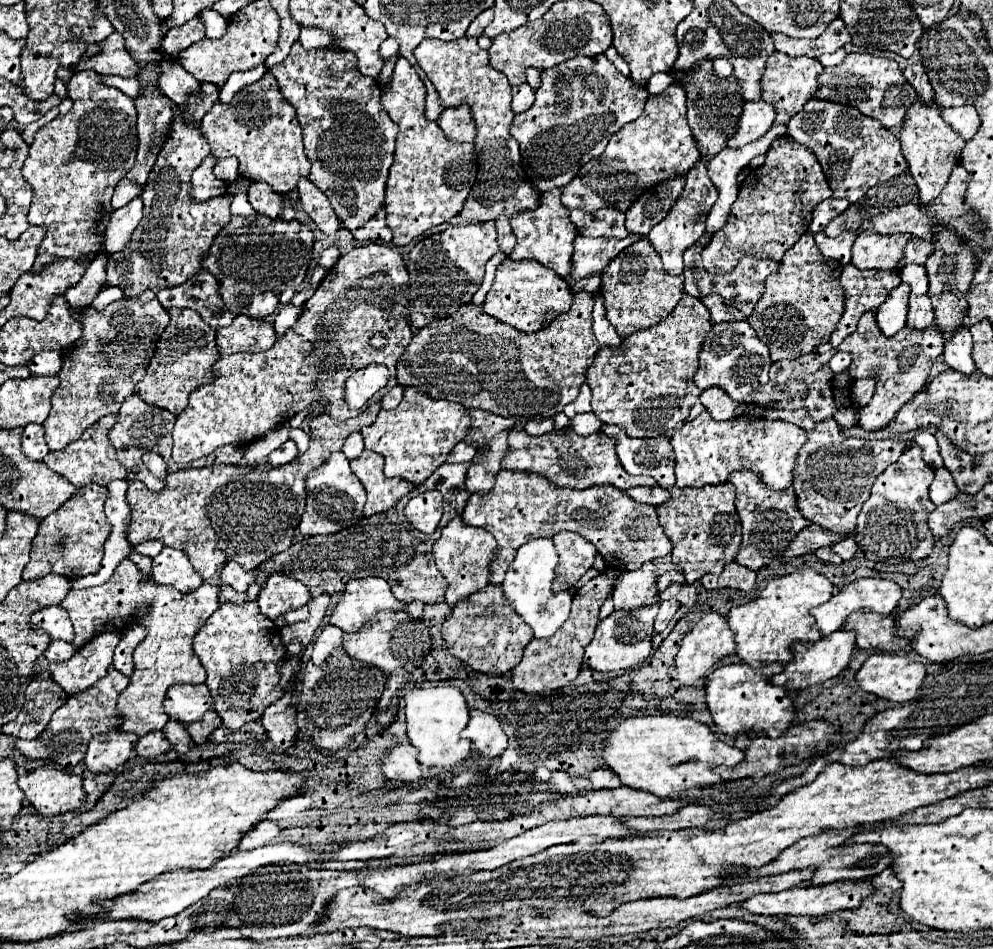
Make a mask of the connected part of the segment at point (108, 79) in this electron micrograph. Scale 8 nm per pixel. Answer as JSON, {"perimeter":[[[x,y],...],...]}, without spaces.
{"perimeter":[[[102,76],[102,82],[106,84],[106,86],[114,86],[114,88],[118,88],[118,90],[122,90],[126,96],[130,96],[130,98],[136,98],[138,96],[138,92],[140,92],[140,84],[138,84],[138,80],[136,78],[120,78],[120,76]]]}

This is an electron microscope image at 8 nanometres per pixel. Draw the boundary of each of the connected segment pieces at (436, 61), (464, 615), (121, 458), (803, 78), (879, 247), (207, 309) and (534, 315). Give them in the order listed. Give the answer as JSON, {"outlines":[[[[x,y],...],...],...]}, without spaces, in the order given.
{"outlines":[[[[460,38],[454,42],[424,40],[414,50],[414,56],[430,82],[436,86],[444,108],[468,102],[474,112],[474,122],[478,128],[478,136],[474,140],[478,154],[478,176],[460,216],[466,222],[488,222],[496,220],[498,216],[512,216],[514,212],[538,208],[540,192],[530,180],[520,176],[524,172],[518,142],[514,142],[508,132],[508,126],[514,118],[514,112],[510,108],[512,86],[502,72],[490,68],[488,52],[482,50],[474,38]]],[[[488,584],[482,592],[474,592],[474,596],[458,600],[450,616],[444,620],[442,638],[450,654],[472,670],[482,674],[506,674],[522,660],[522,652],[534,634],[528,624],[522,624],[518,614],[506,604],[502,588]]],[[[132,394],[132,396],[128,396],[128,398],[124,400],[124,404],[122,404],[122,408],[120,408],[120,412],[118,412],[118,422],[116,422],[116,426],[110,430],[110,442],[112,442],[112,446],[116,448],[118,462],[128,468],[126,480],[142,480],[142,482],[146,484],[146,488],[152,490],[152,492],[160,492],[160,490],[164,488],[164,484],[162,484],[156,476],[152,476],[148,468],[144,468],[144,464],[142,464],[142,454],[144,454],[144,450],[154,450],[154,452],[158,452],[158,454],[164,458],[164,462],[166,462],[166,466],[168,466],[168,472],[176,472],[176,470],[182,468],[180,464],[172,462],[172,458],[170,458],[174,420],[176,420],[176,416],[174,416],[172,412],[162,410],[162,408],[156,408],[156,406],[150,406],[150,404],[146,404],[140,396],[136,396],[136,394]]],[[[774,52],[766,60],[766,68],[762,74],[762,100],[774,104],[778,108],[776,124],[788,124],[788,120],[802,110],[802,106],[810,100],[810,96],[818,88],[818,74],[822,72],[822,64],[816,58],[790,58],[782,52]]],[[[862,232],[852,246],[850,264],[860,270],[898,270],[898,264],[904,260],[906,240],[910,240],[906,234],[882,236],[878,232]]],[[[198,272],[180,286],[164,288],[158,292],[160,304],[170,308],[190,308],[196,310],[210,328],[230,326],[234,316],[226,312],[222,298],[218,296],[218,280],[208,272]]],[[[506,258],[496,270],[494,284],[484,302],[484,312],[522,332],[538,332],[558,318],[558,314],[566,314],[570,306],[572,292],[566,286],[566,280],[562,280],[554,270],[548,270],[534,260],[512,262]]]]}

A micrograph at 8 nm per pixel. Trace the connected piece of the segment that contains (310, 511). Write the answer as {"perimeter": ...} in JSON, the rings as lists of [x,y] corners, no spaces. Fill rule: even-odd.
{"perimeter":[[[334,452],[330,458],[324,460],[322,466],[312,470],[306,476],[306,510],[300,520],[300,532],[304,536],[316,536],[316,534],[334,534],[342,528],[358,524],[362,520],[362,506],[366,502],[366,492],[360,480],[350,470],[348,458],[344,452]]]}

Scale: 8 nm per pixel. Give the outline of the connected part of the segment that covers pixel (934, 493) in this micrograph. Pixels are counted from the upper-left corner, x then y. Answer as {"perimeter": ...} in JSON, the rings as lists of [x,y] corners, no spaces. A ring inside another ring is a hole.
{"perimeter":[[[936,468],[934,470],[934,482],[930,484],[930,500],[940,506],[948,500],[954,500],[958,496],[958,488],[954,484],[954,478],[948,468]]]}

